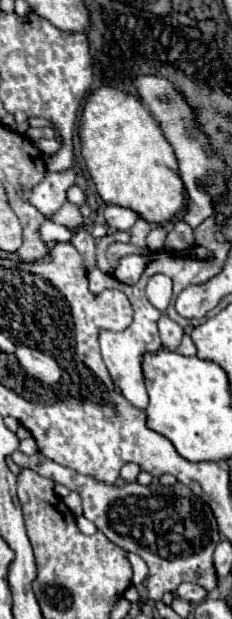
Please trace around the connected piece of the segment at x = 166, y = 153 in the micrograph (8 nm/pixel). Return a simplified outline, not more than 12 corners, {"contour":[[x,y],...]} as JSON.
{"contour":[[94,89],[86,169],[104,203],[166,223],[174,149],[138,97]]}

